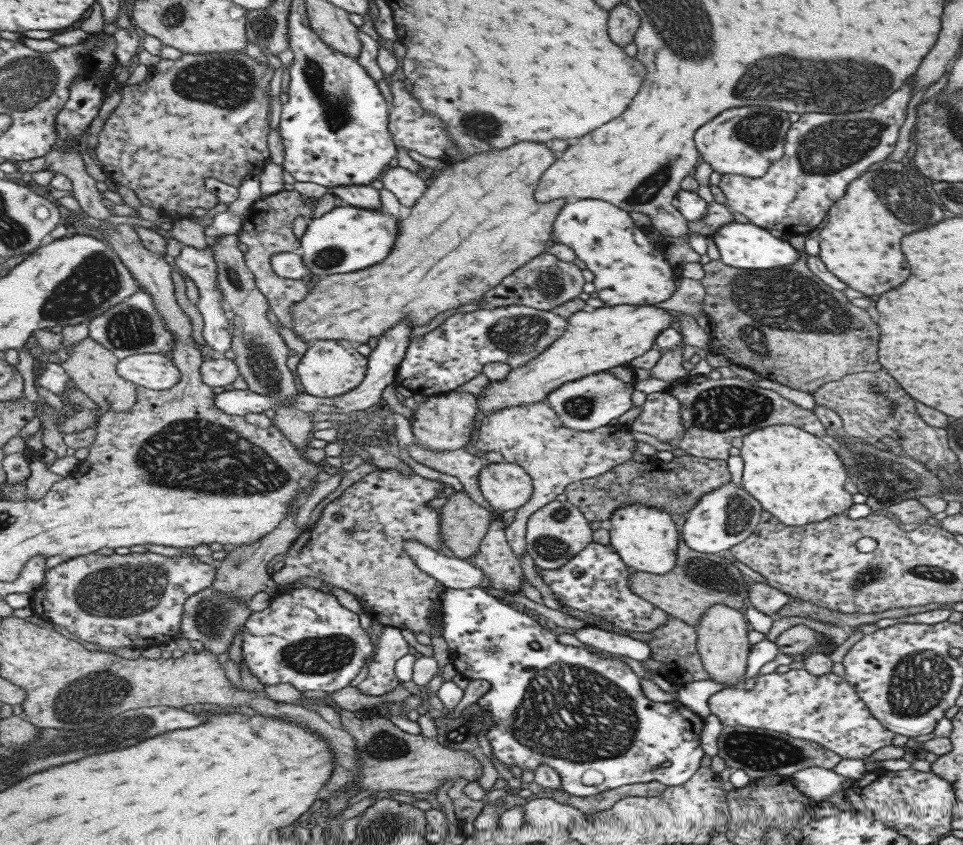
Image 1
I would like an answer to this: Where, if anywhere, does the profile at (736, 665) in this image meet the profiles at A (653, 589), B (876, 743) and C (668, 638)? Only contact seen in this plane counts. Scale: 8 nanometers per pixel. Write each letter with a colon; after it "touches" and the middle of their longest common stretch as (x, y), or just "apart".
A: touches (716, 603)
B: touches (733, 686)
C: touches (699, 655)

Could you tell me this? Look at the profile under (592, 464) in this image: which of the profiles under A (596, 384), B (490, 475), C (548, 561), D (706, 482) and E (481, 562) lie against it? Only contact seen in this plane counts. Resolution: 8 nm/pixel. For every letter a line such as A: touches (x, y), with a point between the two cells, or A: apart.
A: touches (566, 426)
B: touches (529, 478)
C: touches (526, 520)
D: touches (595, 475)
E: touches (508, 544)

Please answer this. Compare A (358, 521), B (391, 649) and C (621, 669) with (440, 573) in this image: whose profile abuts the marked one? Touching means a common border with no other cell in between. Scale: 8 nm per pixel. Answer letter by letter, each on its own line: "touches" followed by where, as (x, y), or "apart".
A: touches (415, 565)
B: apart
C: touches (464, 588)

